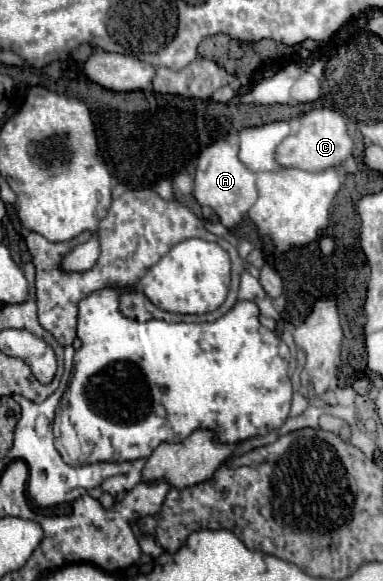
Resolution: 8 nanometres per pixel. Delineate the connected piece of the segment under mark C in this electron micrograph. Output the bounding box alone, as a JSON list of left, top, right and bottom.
[278,108,354,172]

